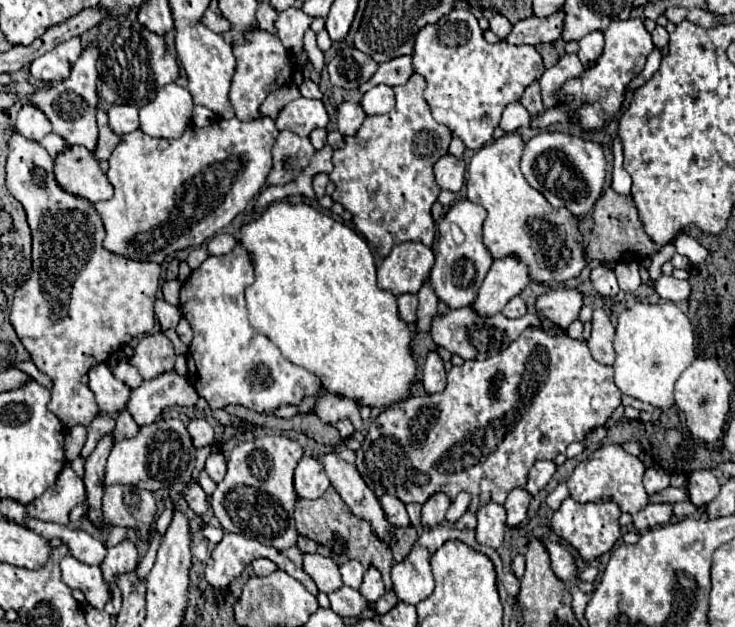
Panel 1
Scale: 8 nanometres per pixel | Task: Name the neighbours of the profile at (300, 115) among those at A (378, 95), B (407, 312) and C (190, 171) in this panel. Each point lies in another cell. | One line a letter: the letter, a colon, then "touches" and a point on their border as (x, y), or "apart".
A: apart
B: apart
C: touches (275, 125)

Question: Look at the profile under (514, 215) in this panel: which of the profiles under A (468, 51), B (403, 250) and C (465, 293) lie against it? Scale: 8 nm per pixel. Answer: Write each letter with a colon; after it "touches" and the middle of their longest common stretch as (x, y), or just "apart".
A: touches (484, 145)
B: apart
C: touches (482, 226)

